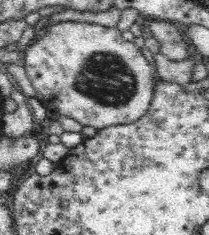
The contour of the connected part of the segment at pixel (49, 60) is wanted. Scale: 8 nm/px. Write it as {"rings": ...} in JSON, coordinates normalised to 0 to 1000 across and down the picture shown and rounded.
{"rings":[[[301,89],[254,106],[215,145],[167,157],[129,209],[120,302],[182,417],[225,472],[282,477],[311,498],[359,506],[392,536],[426,532],[469,553],[560,528],[632,528],[684,498],[713,464],[737,379],[727,285],[636,179],[579,153],[569,119],[493,106]]]}

